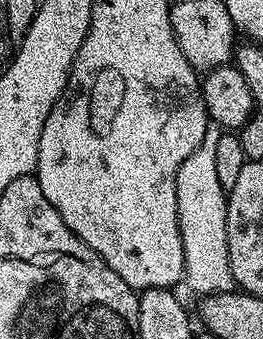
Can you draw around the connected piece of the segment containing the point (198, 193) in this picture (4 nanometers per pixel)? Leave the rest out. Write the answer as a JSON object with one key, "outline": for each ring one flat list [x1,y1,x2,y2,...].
{"outline":[[210,123,203,143,179,167,175,195,177,222,183,243,185,260,184,284,189,284,197,295,227,293,234,288,231,267,227,259,227,193,219,185,215,171,215,147,222,130]]}

